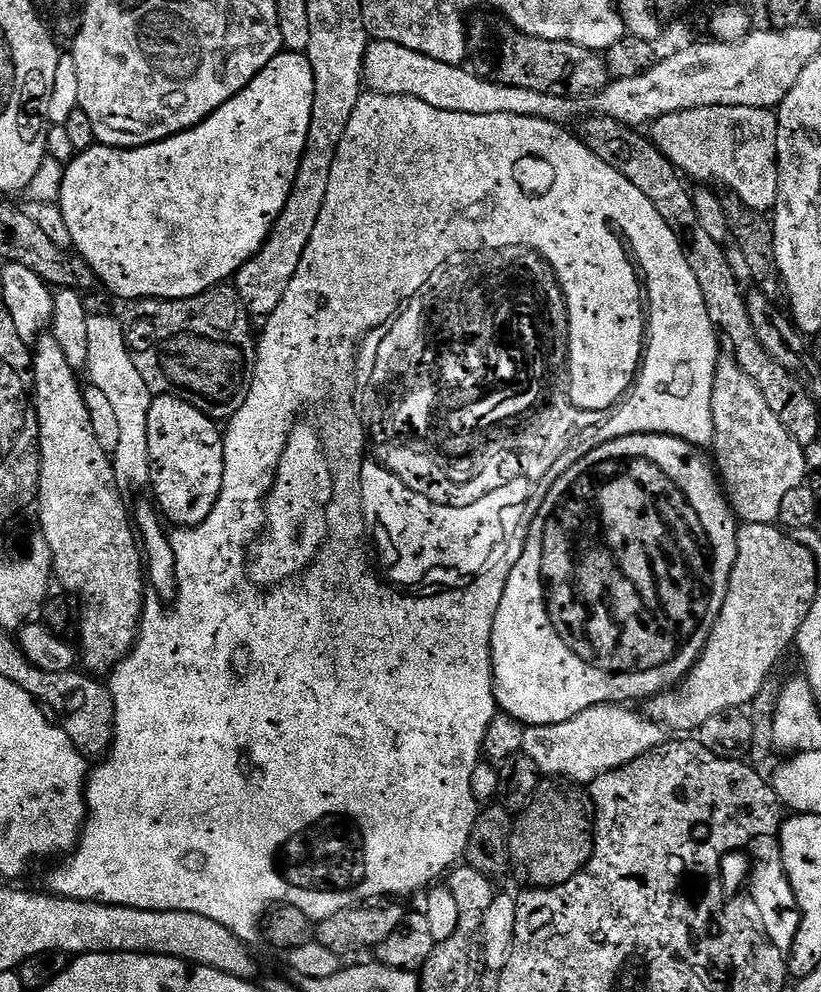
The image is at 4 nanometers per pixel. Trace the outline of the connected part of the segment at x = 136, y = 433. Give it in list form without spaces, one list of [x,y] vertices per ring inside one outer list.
[[[89,315],[88,337],[90,354],[86,375],[92,379],[89,380],[91,387],[102,390],[102,394],[106,394],[106,399],[111,403],[118,421],[118,450],[111,453],[112,469],[116,472],[116,481],[121,493],[124,494],[128,494],[131,488],[147,489],[152,478],[152,463],[150,462],[150,438],[146,430],[146,418],[150,418],[150,406],[154,394],[146,386],[146,382],[142,382],[142,374],[138,374],[138,366],[134,366],[134,358],[130,358],[130,350],[126,346],[124,337],[124,325],[117,317],[115,320],[112,316]]]

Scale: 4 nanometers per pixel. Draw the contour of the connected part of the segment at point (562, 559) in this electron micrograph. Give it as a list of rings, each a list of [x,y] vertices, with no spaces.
[[[634,434],[626,438],[614,438],[614,442],[606,442],[602,446],[598,446],[594,450],[587,452],[580,462],[569,469],[565,469],[562,478],[552,480],[547,485],[546,491],[539,501],[540,509],[536,516],[533,517],[528,528],[525,544],[519,549],[518,553],[520,553],[520,557],[516,556],[512,560],[514,570],[510,570],[510,574],[506,578],[506,590],[502,594],[502,602],[498,602],[498,614],[494,614],[494,630],[492,631],[492,685],[494,686],[494,694],[496,695],[497,709],[503,715],[514,718],[525,726],[537,728],[538,726],[550,726],[558,722],[566,722],[570,718],[582,714],[582,710],[590,710],[599,704],[615,704],[620,706],[625,702],[632,702],[628,700],[641,700],[641,702],[644,702],[653,696],[657,696],[659,692],[666,692],[669,688],[676,687],[688,675],[688,671],[696,665],[696,659],[702,654],[702,650],[710,638],[710,630],[714,630],[714,622],[720,616],[722,602],[726,602],[730,574],[734,570],[734,562],[736,561],[736,534],[738,531],[738,517],[732,511],[732,505],[729,504],[727,495],[718,479],[718,473],[713,461],[709,457],[707,460],[700,452],[703,451],[697,445],[687,444],[684,440],[679,440],[673,436]]]

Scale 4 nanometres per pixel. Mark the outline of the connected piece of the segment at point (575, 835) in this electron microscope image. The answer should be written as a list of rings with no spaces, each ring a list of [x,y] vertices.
[[[556,778],[541,779],[538,790],[532,795],[532,801],[519,809],[510,834],[510,858],[512,868],[525,880],[529,889],[552,888],[570,882],[584,871],[586,862],[590,862],[595,848],[593,832],[594,815],[590,807],[590,796],[581,785],[575,782],[561,782]]]

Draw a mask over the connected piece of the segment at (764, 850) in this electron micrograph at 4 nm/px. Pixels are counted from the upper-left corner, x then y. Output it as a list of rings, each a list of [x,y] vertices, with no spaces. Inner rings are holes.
[[[774,834],[757,836],[748,845],[748,854],[751,859],[751,873],[748,879],[749,897],[756,902],[772,944],[786,954],[792,949],[794,938],[801,928],[802,914],[782,862],[779,837]]]

